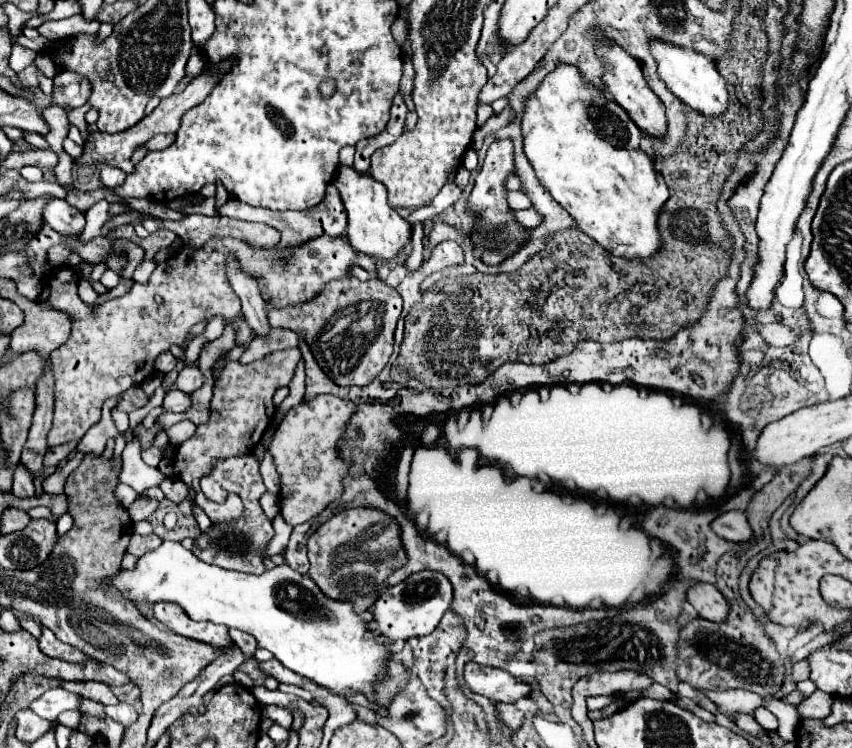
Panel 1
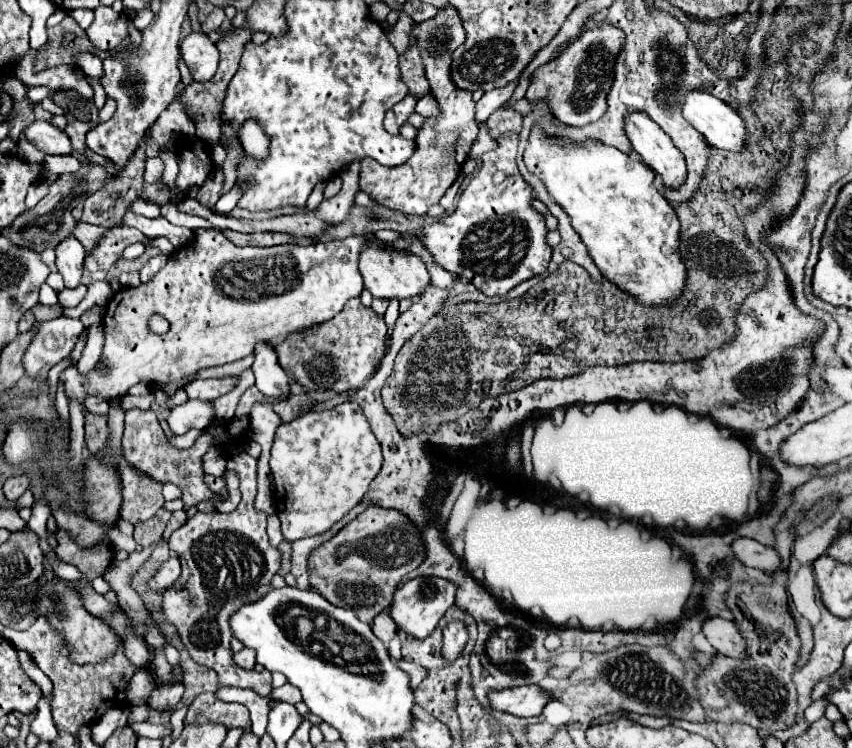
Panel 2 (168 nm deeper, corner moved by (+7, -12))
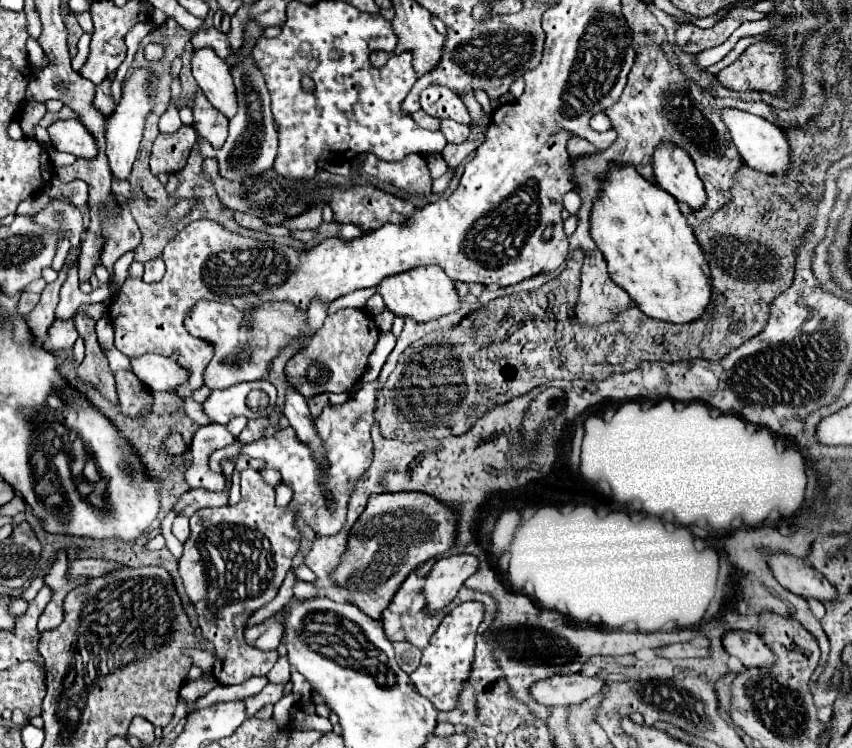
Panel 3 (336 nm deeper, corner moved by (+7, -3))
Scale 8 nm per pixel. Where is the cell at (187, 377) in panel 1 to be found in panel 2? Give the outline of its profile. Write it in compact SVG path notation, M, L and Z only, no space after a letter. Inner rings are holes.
M228 375L228 377L220 377L220 379L206 379L206 381L194 381L190 385L186 385L186 393L190 399L218 399L220 395L228 393L230 389L234 389L238 383L238 375Z

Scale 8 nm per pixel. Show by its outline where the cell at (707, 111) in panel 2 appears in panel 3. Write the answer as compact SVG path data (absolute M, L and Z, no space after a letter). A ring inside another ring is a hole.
M722 108L720 110L720 120L724 122L724 126L728 128L730 132L730 140L732 144L738 148L742 160L760 170L760 172L784 172L788 168L788 162L790 162L790 146L788 142L784 140L784 134L778 126L774 126L772 122L760 118L760 116L754 116L750 112L744 112L744 110L736 110L736 108Z

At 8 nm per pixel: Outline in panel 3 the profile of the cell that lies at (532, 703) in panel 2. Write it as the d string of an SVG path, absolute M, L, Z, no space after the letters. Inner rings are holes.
M580 674L552 676L532 684L530 694L544 706L570 706L598 694L602 686L604 682L600 678L582 678Z

